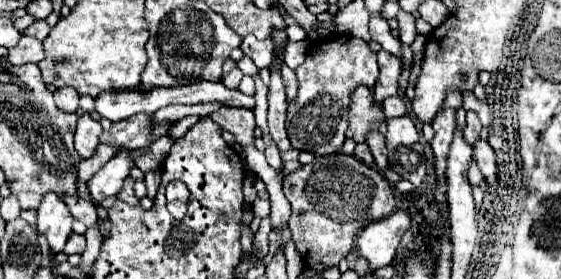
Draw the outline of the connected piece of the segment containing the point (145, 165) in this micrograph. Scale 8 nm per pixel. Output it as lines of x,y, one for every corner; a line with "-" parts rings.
163,135
163,137
159,137
159,139
153,143
151,151
145,151
143,155
135,158
136,167
144,173
159,169
159,167
163,165
163,161
165,161
165,157
167,157
167,153
169,153
173,141
175,141
175,139
173,139
171,135

